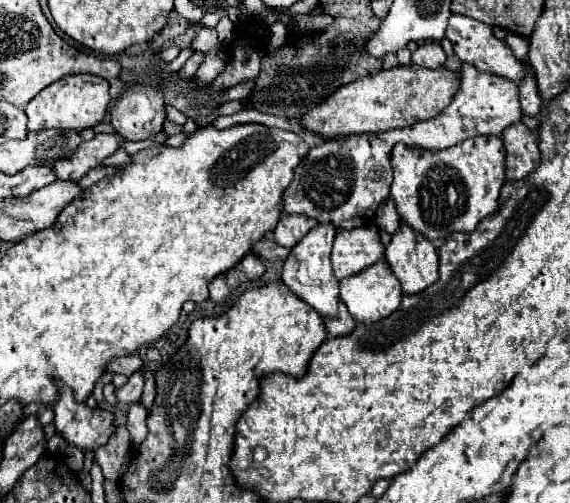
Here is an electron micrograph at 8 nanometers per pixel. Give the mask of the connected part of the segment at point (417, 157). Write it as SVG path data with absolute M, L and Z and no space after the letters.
M475 136L461 144L455 144L445 150L419 150L405 144L395 144L391 152L393 166L393 184L391 198L397 206L397 212L403 222L413 230L421 232L429 240L445 240L453 232L471 232L477 224L497 210L499 190L505 182L505 148L501 138L483 138Z

